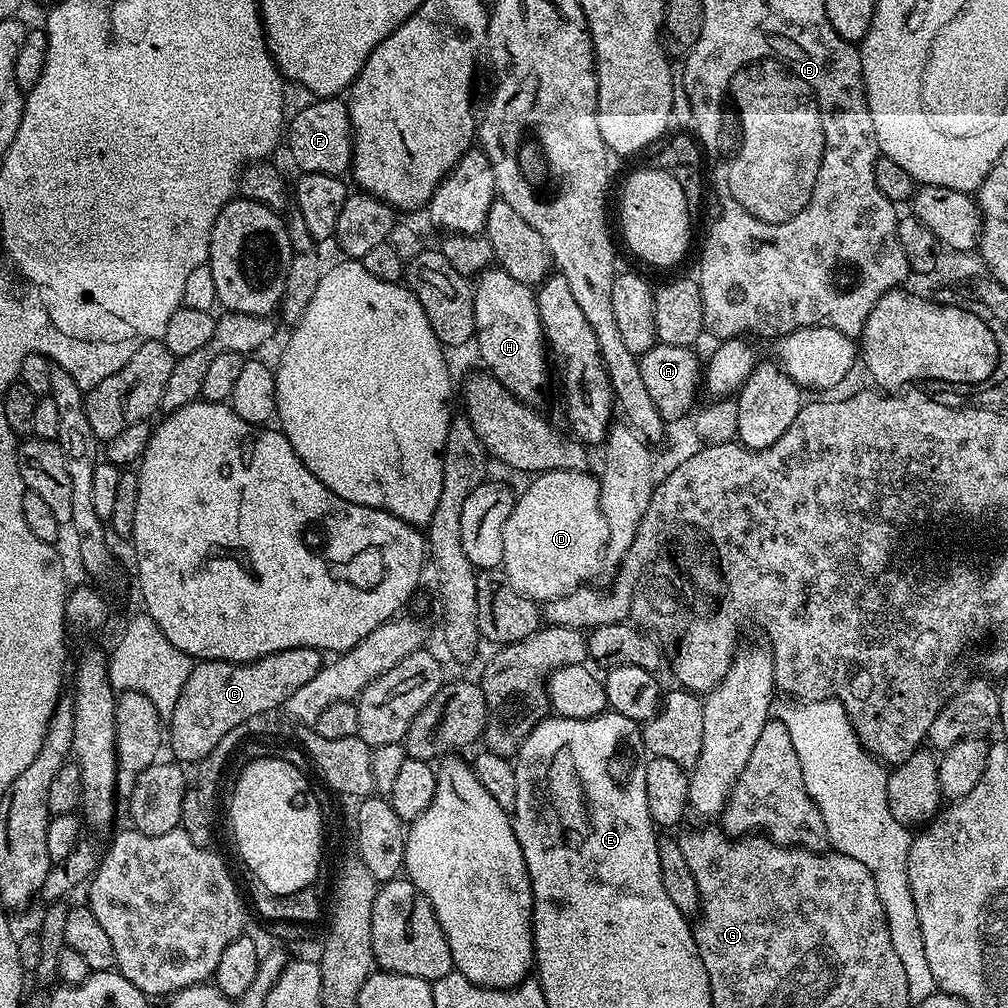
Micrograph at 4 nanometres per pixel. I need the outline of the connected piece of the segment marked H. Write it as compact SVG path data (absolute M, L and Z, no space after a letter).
M493 266L480 273L472 297L476 323L474 348L480 351L484 359L483 367L521 401L531 401L531 396L543 390L548 380L548 368L550 372L544 326L540 321L533 289L515 281L499 266Z

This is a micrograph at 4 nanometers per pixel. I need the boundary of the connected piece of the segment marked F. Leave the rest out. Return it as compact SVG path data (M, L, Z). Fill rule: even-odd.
M316 98L305 108L300 108L296 113L291 113L286 124L286 148L292 155L294 163L300 167L301 173L313 172L314 174L330 174L343 177L352 167L352 123L348 113L348 105L340 98Z

